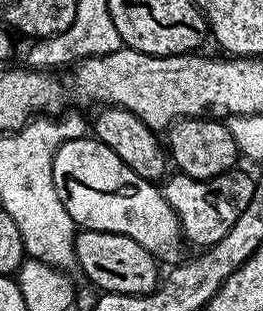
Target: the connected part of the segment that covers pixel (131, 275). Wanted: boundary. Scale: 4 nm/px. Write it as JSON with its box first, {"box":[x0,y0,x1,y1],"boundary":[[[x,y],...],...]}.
{"box":[74,229,160,295],"boundary":[[[85,229],[79,230],[74,237],[74,262],[77,270],[82,270],[99,287],[97,290],[102,293],[109,293],[111,295],[152,295],[160,282],[160,271],[158,275],[158,267],[160,268],[159,260],[155,259],[152,253],[148,253],[148,249],[144,249],[144,245],[136,245],[136,241],[132,241],[132,237],[124,237],[120,233],[104,233],[103,231],[88,231]]]}

